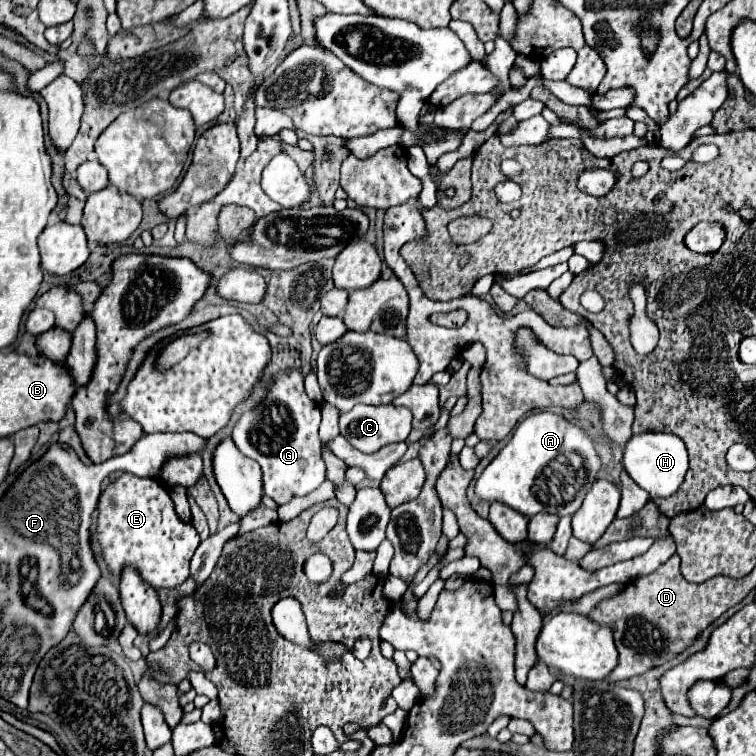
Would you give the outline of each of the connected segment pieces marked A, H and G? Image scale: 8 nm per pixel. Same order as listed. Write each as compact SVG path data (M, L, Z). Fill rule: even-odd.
M540 411L540 413L532 413L530 417L526 417L518 425L518 429L512 435L512 439L508 441L508 445L484 469L484 473L476 481L474 491L480 499L500 501L504 505L510 505L514 511L518 511L526 517L532 517L540 511L546 511L546 513L558 513L560 511L560 517L562 515L574 515L578 511L586 491L596 481L598 469L600 469L600 459L594 451L590 437L586 437L586 433L582 429L578 429L576 425L568 423L562 415L556 415L552 411Z
M642 433L632 435L624 449L622 465L626 473L650 493L650 497L670 497L678 491L688 471L688 453L680 437L670 433Z
M286 371L282 375L278 375L278 379L274 381L266 401L250 411L244 413L238 421L238 425L232 431L232 439L236 443L236 447L250 459L258 461L264 473L264 493L268 497L272 497L278 505L288 503L294 497L302 497L308 495L310 491L318 489L324 481L324 461L320 455L320 439L318 439L318 425L320 425L320 407L308 399L306 391L304 391L304 379L298 371Z

